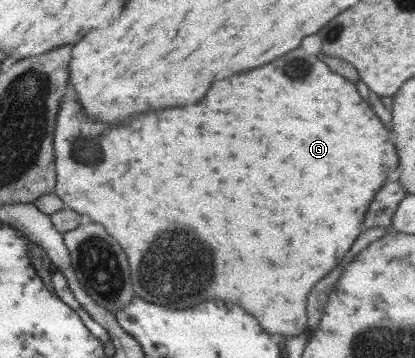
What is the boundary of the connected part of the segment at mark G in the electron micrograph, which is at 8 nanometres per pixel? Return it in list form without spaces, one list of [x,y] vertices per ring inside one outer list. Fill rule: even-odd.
[[[296,48],[266,66],[214,82],[212,88],[204,92],[204,100],[196,104],[142,112],[140,116],[134,116],[126,124],[120,124],[114,128],[106,128],[98,122],[92,122],[80,110],[80,104],[76,102],[76,98],[64,98],[56,120],[56,132],[54,132],[57,174],[54,194],[58,195],[66,208],[80,214],[85,220],[102,224],[108,230],[108,234],[124,248],[130,262],[131,285],[135,296],[168,308],[188,308],[206,300],[224,300],[224,302],[240,304],[248,314],[252,314],[258,320],[258,324],[268,334],[298,336],[304,332],[308,322],[306,318],[308,292],[318,280],[322,280],[328,272],[332,272],[336,264],[340,264],[344,254],[352,248],[360,232],[364,214],[370,202],[374,200],[374,194],[382,188],[388,176],[386,170],[398,172],[397,148],[388,138],[388,130],[382,124],[378,116],[370,110],[370,106],[360,98],[352,82],[328,70],[328,66],[320,62],[316,56],[306,54],[306,50],[302,48]]]

